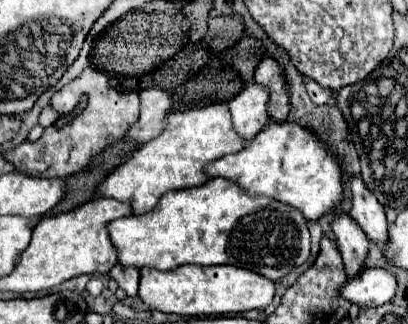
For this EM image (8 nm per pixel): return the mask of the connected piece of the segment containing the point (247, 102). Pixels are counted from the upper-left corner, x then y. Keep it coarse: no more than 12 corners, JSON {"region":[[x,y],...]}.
{"region":[[249,84],[229,102],[233,130],[255,138],[269,122],[267,96]]}

